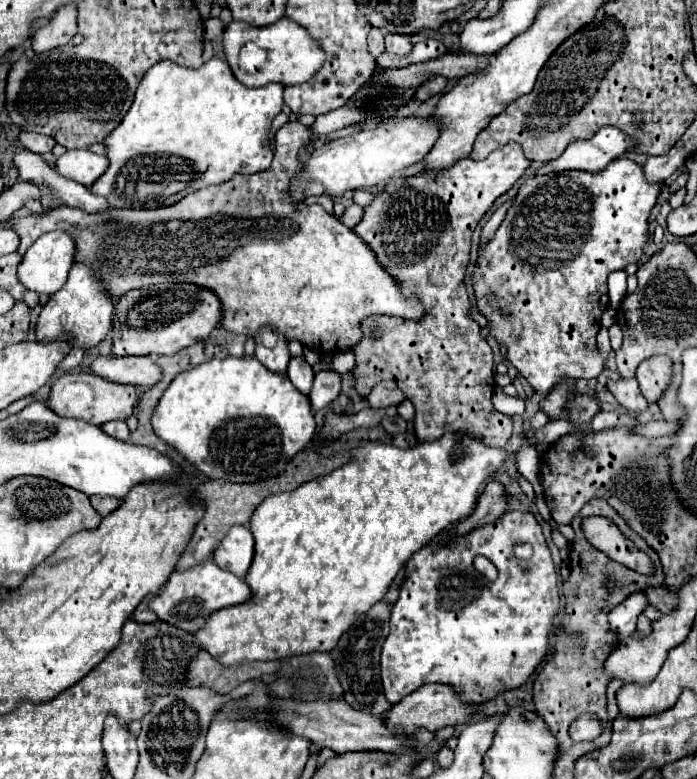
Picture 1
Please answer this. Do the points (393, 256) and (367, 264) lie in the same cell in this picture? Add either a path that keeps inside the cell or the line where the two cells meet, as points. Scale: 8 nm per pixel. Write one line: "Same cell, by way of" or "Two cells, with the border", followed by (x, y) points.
Two cells, with the border (352, 229), (368, 246), (371, 246), (372, 252), (379, 259), (379, 263), (392, 275), (392, 278), (396, 279), (396, 282), (402, 287), (404, 295)

